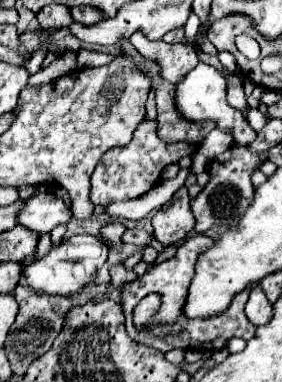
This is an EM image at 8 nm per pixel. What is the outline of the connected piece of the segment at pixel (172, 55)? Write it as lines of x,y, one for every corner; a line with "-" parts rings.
140,31
129,39
146,59
156,61
162,67
162,77
170,83
178,83
188,71
198,65
198,55
190,43
170,45
164,41
148,41

